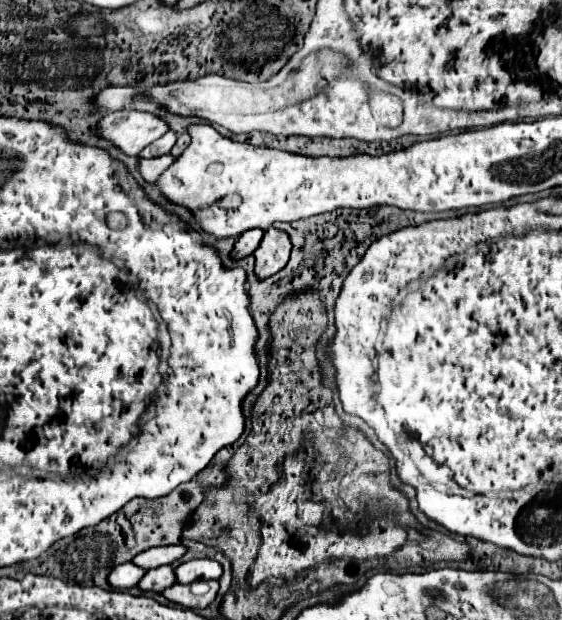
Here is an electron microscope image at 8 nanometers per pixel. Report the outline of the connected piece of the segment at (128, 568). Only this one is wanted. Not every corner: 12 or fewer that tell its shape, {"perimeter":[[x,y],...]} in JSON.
{"perimeter":[[125,562],[111,570],[109,584],[127,590],[141,580],[143,568]]}

